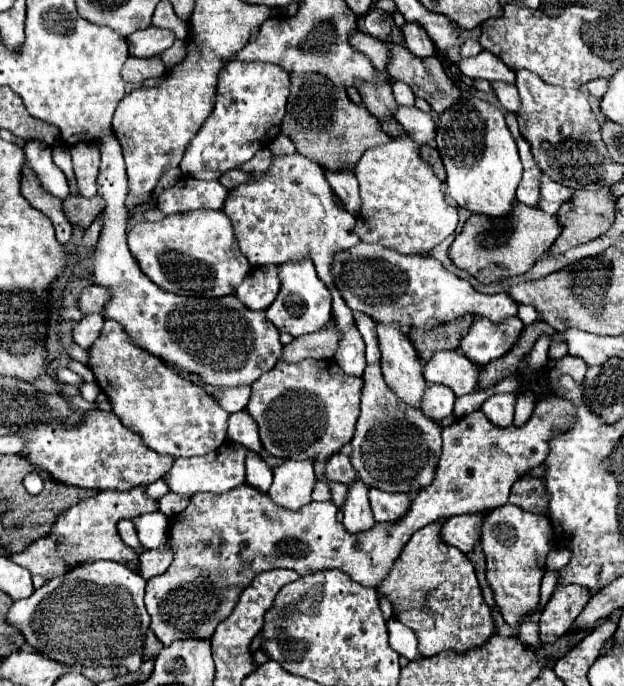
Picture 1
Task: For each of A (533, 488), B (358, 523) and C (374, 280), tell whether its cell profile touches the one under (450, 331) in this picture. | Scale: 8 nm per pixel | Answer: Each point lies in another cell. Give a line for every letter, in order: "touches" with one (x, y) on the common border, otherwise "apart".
A: apart
B: apart
C: touches (444, 323)

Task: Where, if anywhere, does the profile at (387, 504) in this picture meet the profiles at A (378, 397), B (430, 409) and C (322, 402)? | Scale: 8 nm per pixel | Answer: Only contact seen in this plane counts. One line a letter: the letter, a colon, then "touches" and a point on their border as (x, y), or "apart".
A: touches (390, 492)
B: apart
C: apart

